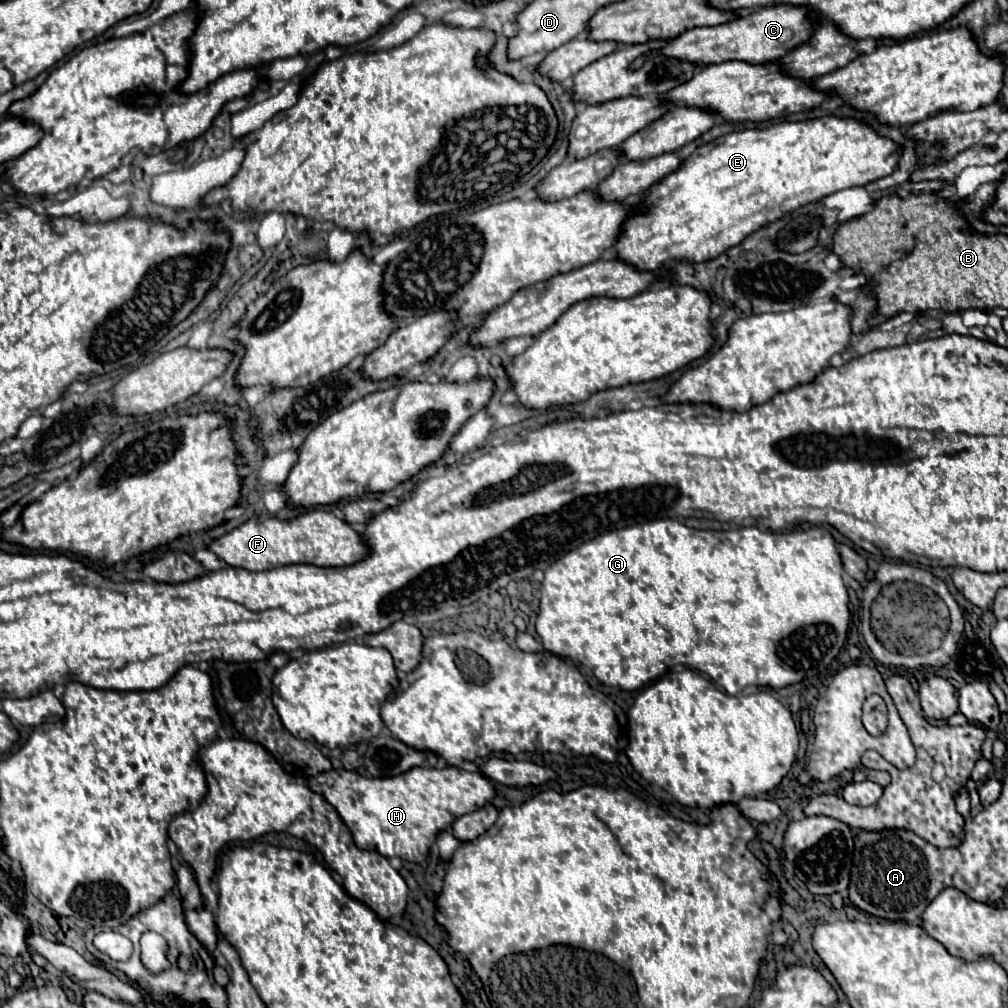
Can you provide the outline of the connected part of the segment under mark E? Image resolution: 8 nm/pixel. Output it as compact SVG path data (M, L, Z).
M829 115L829 117L807 119L807 121L781 121L781 123L775 123L775 125L765 127L765 129L745 129L745 131L727 133L727 135L719 137L717 141L711 141L711 143L701 145L693 155L689 155L685 159L685 163L683 163L683 167L679 171L667 175L661 183L657 183L655 187L651 187L651 191L645 197L645 203L647 203L647 209L649 211L639 213L639 215L633 215L633 217L629 217L623 223L623 233L619 235L619 241L615 245L617 247L617 259L621 259L625 263L633 263L637 269L651 269L651 271L653 269L659 269L667 261L675 261L675 259L689 259L689 261L709 261L709 259L715 259L721 253L725 253L729 247L739 245L739 241L743 241L747 235L751 235L759 227L763 227L763 225L767 225L771 221L777 221L783 213L793 211L797 207L803 207L807 203L819 201L819 199L823 199L827 195L833 195L833 193L837 193L841 189L849 189L849 187L857 187L857 185L867 185L867 183L873 183L873 181L877 181L881 177L887 177L887 175L891 175L899 167L899 161L901 161L901 145L897 145L889 137L879 135L867 123L857 121L857 119L851 119L851 117L839 119L839 117Z

